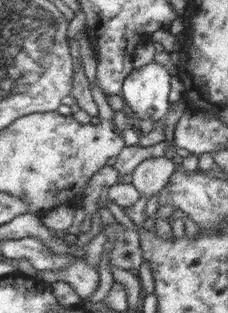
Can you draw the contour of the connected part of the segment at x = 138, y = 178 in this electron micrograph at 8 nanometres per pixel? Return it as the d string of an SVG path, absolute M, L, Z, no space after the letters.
M166 156L148 158L140 162L132 173L131 184L149 200L168 185L170 176L175 172L176 163Z

